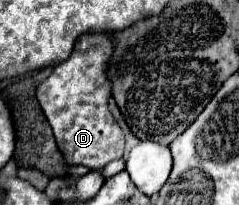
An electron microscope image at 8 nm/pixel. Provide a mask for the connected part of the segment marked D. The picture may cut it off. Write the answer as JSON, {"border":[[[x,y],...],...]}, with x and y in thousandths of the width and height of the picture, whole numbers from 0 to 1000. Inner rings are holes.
{"border":[[[351,166],[326,185],[301,263],[285,293],[251,302],[243,322],[226,322],[218,361],[151,429],[151,478],[192,556],[192,585],[218,615],[243,732],[259,741],[268,780],[310,810],[310,800],[343,800],[360,820],[427,820],[452,790],[510,771],[519,741],[519,654],[502,634],[502,615],[485,605],[485,585],[469,576],[460,537],[452,537],[452,478],[460,478],[460,390],[444,380],[444,302],[460,283],[469,254],[469,215],[452,166]]]}

